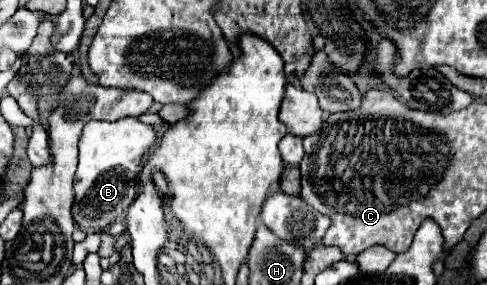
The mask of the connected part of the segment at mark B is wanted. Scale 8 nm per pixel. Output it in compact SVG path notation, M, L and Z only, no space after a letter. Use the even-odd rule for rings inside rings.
M134 117L118 121L88 121L78 141L78 169L74 175L72 219L84 233L98 233L112 225L136 199L140 163L156 145L156 133L150 125Z

